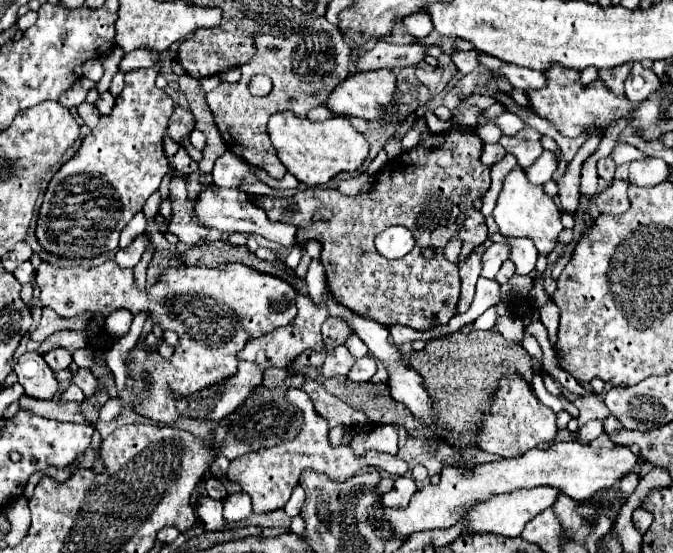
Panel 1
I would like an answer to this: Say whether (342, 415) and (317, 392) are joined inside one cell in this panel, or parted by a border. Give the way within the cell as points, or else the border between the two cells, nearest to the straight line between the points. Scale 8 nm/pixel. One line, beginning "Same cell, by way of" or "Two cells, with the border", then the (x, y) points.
Same cell, by way of (332, 401)

